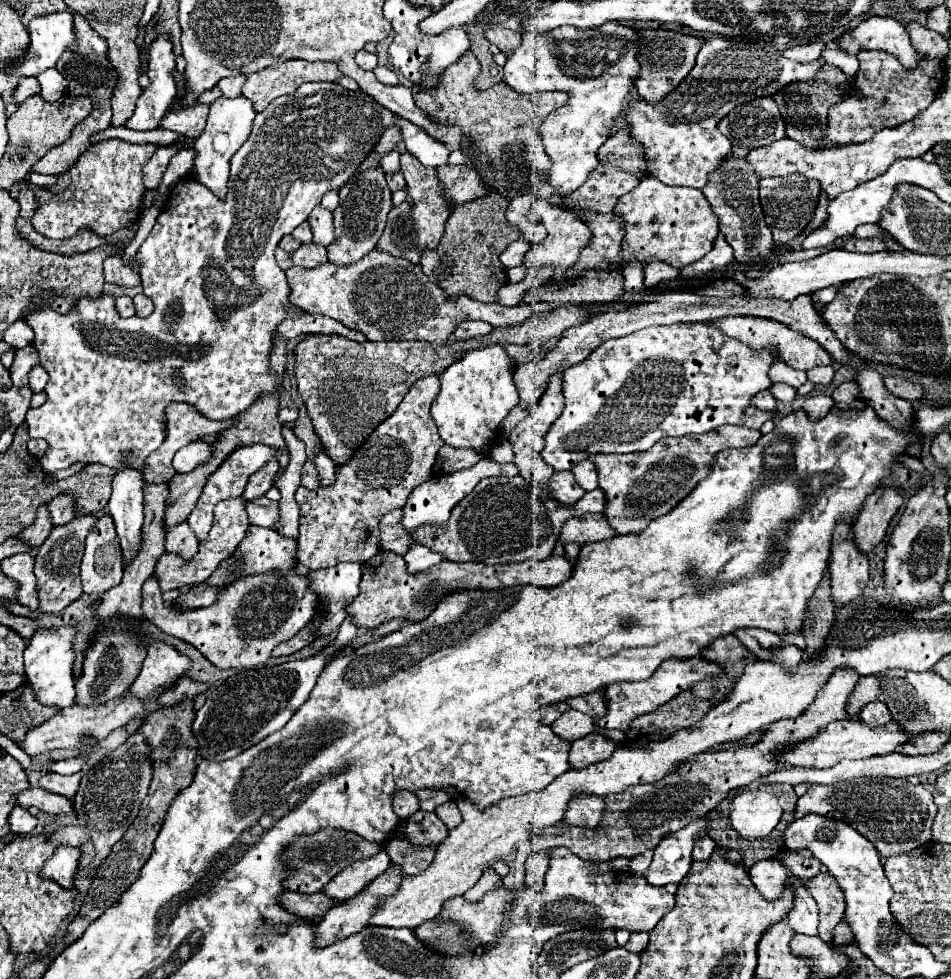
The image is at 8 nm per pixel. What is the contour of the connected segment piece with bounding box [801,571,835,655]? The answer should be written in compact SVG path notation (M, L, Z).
M825 571L823 583L819 583L819 587L815 589L815 593L809 599L807 605L807 619L803 621L803 637L807 641L807 655L815 655L821 651L821 647L825 645L829 627L835 619L833 615L835 605L831 603L831 577Z

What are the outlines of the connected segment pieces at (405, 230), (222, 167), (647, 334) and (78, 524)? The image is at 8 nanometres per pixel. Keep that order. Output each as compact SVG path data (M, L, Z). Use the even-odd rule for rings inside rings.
M401 151L401 171L407 181L407 199L401 205L391 207L377 249L403 257L411 263L419 263L423 251L439 245L445 221L451 215L451 203L443 197L443 185L437 181L437 171L433 167L423 167L409 151Z
M219 97L209 105L209 119L207 119L203 133L193 141L195 159L193 159L191 173L199 183L209 187L221 199L227 195L229 161L237 153L237 149L243 145L243 141L249 137L253 119L255 119L255 109L249 99L245 99L245 97L235 97L235 99Z
M679 323L669 327L645 327L627 337L609 339L597 347L589 359L563 373L565 409L545 435L543 461L555 471L573 469L575 463L595 453L635 453L647 451L663 437L683 437L707 433L719 425L745 425L759 429L775 415L759 411L751 399L771 387L769 367L777 361L777 347L753 349L723 335L711 323Z
M81 515L81 517L71 519L65 525L53 527L45 543L39 547L37 557L35 557L35 577L37 577L39 603L41 603L39 611L59 613L83 595L81 579L79 579L79 563L81 563L83 549L85 549L83 543L91 527L95 527L95 519L99 519L99 515Z

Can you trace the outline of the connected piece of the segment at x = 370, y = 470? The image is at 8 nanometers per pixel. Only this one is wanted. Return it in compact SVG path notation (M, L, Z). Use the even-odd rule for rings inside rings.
M435 375L419 379L411 391L405 395L403 403L397 407L397 411L385 419L371 435L369 439L355 451L353 459L347 465L337 467L337 479L331 487L319 487L315 491L307 491L305 487L299 487L295 493L295 501L301 509L299 519L299 541L297 541L297 561L305 565L311 571L333 567L341 561L355 561L355 563L367 563L367 559L375 557L381 549L379 545L379 519L397 507L403 507L407 503L407 495L411 491L429 481L433 477L433 465L439 447L443 447L443 439L437 433L437 425L429 413L431 403L435 395L439 393L439 379Z

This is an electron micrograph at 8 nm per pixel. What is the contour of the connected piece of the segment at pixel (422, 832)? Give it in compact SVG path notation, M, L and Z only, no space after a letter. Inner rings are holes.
M417 811L407 819L405 837L413 845L439 845L447 839L449 829L437 819L435 813Z

